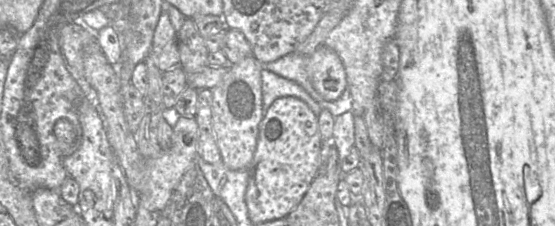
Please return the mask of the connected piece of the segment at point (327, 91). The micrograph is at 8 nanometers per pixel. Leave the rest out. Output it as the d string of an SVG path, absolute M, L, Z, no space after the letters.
M325 45L306 56L306 69L314 89L327 101L339 99L348 87L341 58Z

